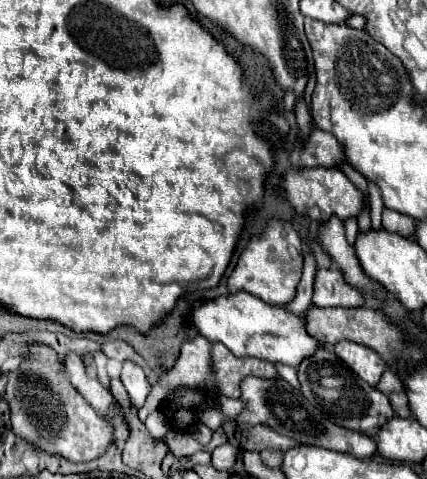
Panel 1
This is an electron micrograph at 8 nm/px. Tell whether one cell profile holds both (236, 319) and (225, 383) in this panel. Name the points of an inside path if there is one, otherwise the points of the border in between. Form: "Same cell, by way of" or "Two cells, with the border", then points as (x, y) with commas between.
Two cells, with the border (211, 343), (220, 342), (221, 344), (224, 344), (224, 347), (227, 347), (235, 356), (258, 358), (259, 360), (264, 360), (275, 365)

